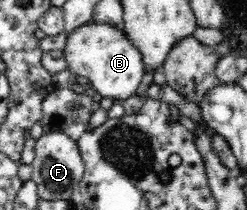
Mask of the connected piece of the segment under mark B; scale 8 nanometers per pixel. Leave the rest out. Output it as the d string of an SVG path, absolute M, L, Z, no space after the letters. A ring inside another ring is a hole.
M93 22L79 27L67 39L63 53L67 62L66 70L71 72L72 80L91 85L101 99L111 99L113 103L121 103L135 95L143 75L146 74L141 53L129 42L121 27L98 25Z

